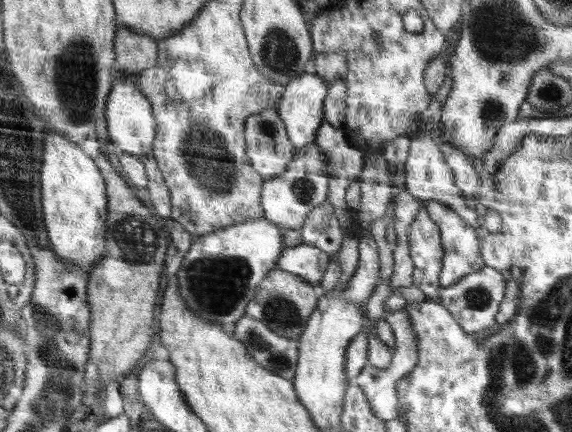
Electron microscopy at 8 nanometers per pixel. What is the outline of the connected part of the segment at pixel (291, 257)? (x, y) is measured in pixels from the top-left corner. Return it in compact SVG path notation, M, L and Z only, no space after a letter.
M300 244L285 249L273 269L299 275L305 282L317 287L330 262L330 255L321 249Z

